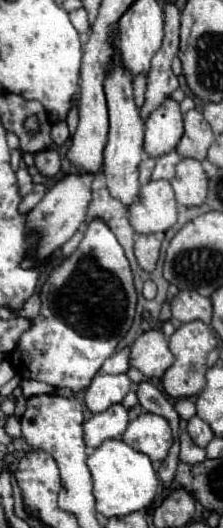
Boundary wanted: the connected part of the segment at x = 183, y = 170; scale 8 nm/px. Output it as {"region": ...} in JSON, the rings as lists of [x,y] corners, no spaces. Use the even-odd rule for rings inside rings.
{"region":[[[191,157],[181,159],[177,165],[177,175],[171,181],[171,185],[175,189],[177,203],[187,207],[201,205],[207,195],[207,175],[203,171],[201,161]]]}

